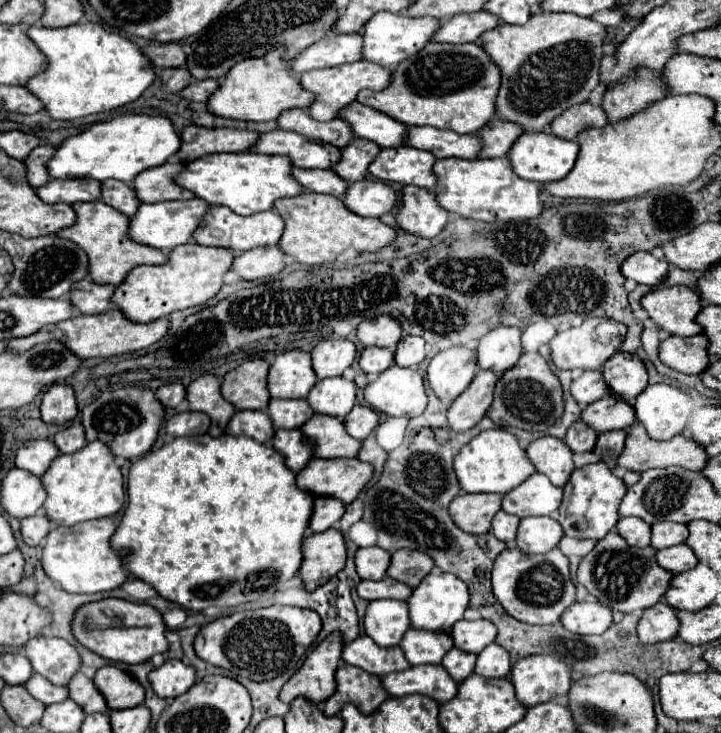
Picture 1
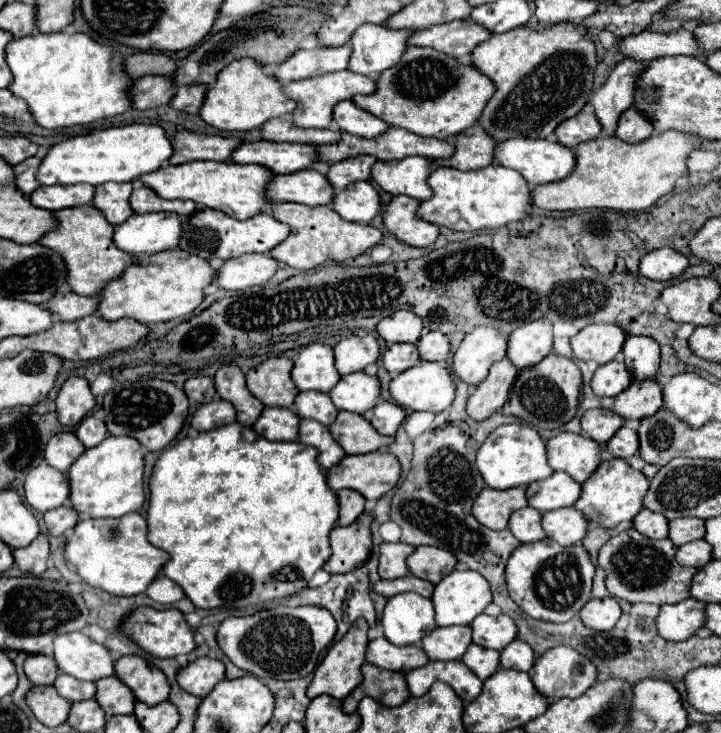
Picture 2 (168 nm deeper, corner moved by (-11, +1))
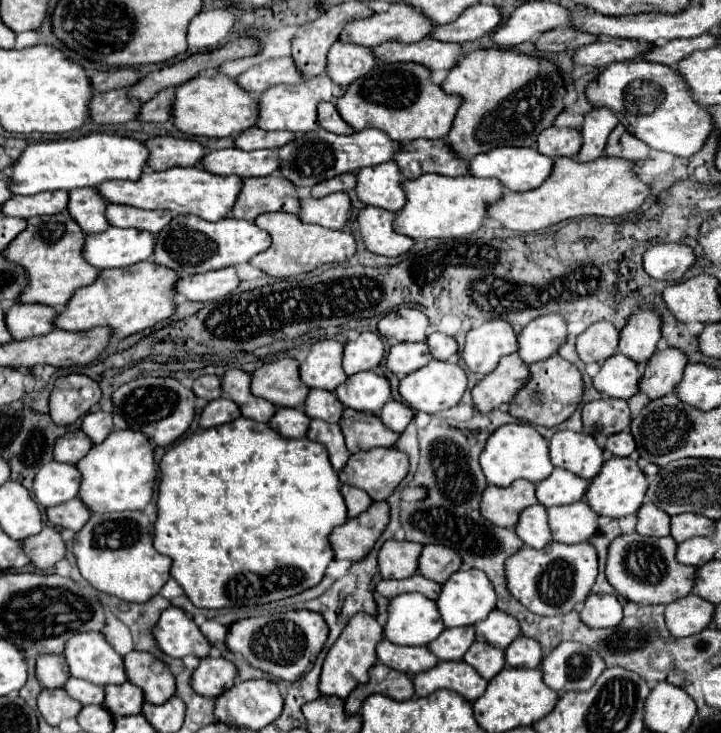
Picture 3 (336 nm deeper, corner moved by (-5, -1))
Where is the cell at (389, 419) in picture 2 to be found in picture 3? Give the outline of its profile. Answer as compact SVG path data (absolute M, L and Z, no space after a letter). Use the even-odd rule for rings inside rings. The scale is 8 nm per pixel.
M388 401L388 403L380 409L378 417L380 417L380 421L382 421L388 429L392 429L392 431L396 431L396 433L402 433L402 431L406 429L406 425L412 421L414 411L412 411L410 407L406 407L404 403Z

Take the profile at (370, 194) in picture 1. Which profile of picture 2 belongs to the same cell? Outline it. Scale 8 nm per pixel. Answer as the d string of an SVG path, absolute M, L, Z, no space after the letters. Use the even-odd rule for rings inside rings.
M358 181L336 193L330 207L344 221L370 223L380 211L380 197L370 181Z

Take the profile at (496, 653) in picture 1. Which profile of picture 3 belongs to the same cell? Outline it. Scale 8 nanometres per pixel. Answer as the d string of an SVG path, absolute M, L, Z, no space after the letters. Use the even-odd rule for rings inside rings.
M518 637L510 647L504 649L504 659L506 667L528 667L534 669L542 661L542 649L534 639L528 637Z

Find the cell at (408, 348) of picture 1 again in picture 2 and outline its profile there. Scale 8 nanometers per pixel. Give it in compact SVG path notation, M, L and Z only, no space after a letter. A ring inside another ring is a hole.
M428 331L426 335L422 335L422 339L416 345L424 361L446 361L448 359L450 343L446 335L440 331Z

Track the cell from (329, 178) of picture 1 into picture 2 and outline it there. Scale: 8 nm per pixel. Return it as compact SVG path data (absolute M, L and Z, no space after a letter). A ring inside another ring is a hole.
M302 169L292 175L276 175L268 181L264 193L270 203L292 201L308 207L328 205L334 197L332 185L316 169Z

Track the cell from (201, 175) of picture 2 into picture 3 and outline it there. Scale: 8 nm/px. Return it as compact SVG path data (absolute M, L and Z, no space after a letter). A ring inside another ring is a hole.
M172 167L166 171L144 171L138 181L110 181L98 187L108 203L126 203L140 209L168 209L182 215L198 215L208 221L220 221L230 215L240 195L242 179L238 175L212 175L202 167Z

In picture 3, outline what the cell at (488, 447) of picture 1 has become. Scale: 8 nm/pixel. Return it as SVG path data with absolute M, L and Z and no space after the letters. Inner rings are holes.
M510 423L498 427L486 441L486 447L480 455L480 467L482 473L486 475L488 485L496 485L496 487L508 487L518 479L538 483L546 479L554 469L548 457L548 445L544 437L532 425L526 423Z

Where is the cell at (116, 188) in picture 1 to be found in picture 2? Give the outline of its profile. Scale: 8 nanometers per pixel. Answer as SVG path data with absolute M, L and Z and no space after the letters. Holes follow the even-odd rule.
M132 183L98 185L92 205L106 217L108 223L120 225L120 221L126 221L128 217L132 217L132 211L128 209L128 193L132 193Z

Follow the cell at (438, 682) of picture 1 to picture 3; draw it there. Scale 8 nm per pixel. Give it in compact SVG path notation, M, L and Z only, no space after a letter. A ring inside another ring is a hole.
M450 661L450 663L436 663L430 671L418 673L412 677L416 697L428 697L438 689L452 689L470 703L478 699L486 689L486 679L482 679L468 663L464 661Z

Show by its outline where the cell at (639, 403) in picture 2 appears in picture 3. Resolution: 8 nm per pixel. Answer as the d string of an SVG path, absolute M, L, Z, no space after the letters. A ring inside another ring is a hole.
M672 347L660 349L646 363L640 383L640 393L646 395L650 401L672 393L678 381L682 379L684 365L686 365L686 355L680 349Z

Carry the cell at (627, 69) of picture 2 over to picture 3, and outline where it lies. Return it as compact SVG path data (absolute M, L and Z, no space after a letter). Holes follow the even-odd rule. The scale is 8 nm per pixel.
M592 107L584 117L586 117L582 125L584 145L578 153L578 161L592 161L604 153L608 135L618 125L618 119L614 111L610 111L608 107Z

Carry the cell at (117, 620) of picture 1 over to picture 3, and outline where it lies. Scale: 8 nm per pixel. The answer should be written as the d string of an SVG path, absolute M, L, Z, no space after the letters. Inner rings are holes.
M168 607L160 615L152 635L158 647L170 657L206 657L210 651L208 639L200 633L196 623L178 607Z

